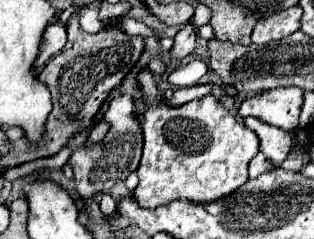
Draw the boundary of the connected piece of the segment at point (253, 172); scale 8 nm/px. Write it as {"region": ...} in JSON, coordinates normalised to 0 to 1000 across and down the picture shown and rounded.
{"region":[[[818,644],[806,669],[799,669],[799,686],[793,686],[793,745],[818,745],[825,728],[838,728],[838,720],[857,720],[869,695],[863,695],[863,678],[844,661],[844,644]]]}

